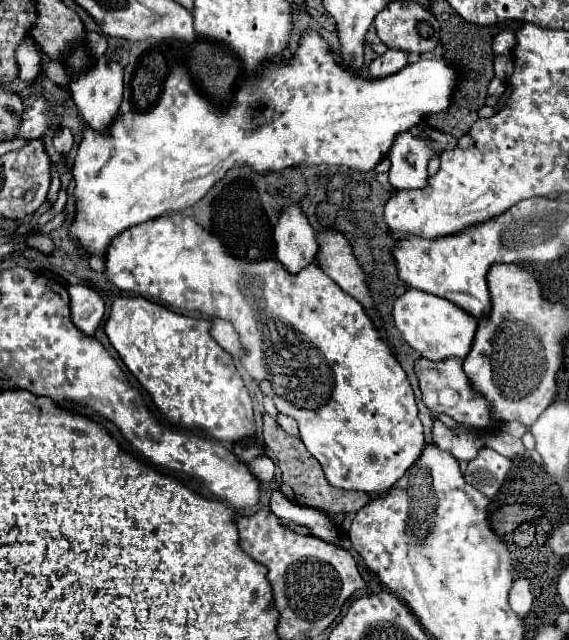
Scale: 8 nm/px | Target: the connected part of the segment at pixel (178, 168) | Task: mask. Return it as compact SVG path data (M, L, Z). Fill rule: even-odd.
M306 31L302 41L300 41L300 47L296 51L296 55L292 59L280 59L278 61L270 61L266 63L266 67L250 81L246 81L232 97L230 105L226 109L216 109L210 99L206 95L202 95L190 81L188 73L184 67L176 65L172 69L172 73L168 75L166 83L164 83L164 89L162 89L162 95L158 99L158 105L150 111L150 113L126 113L126 115L118 115L118 119L114 121L112 125L112 133L110 135L100 135L96 131L92 131L90 127L84 127L84 133L82 133L82 143L78 147L78 155L74 159L74 167L72 167L72 175L74 175L74 181L76 181L76 189L74 189L74 203L76 203L76 211L74 211L74 219L70 223L70 237L80 245L80 255L82 257L102 257L108 249L108 245L112 243L112 239L116 235L120 235L122 231L134 227L134 225L140 225L148 219L156 219L164 213L170 213L170 211L182 211L190 205L194 205L196 201L200 201L206 191L214 185L216 179L224 177L224 173L234 167L234 165L250 165L254 171L258 173L264 173L264 171L278 171L278 169L284 169L284 167L290 167L290 165L300 165L300 163L308 163L308 165L320 165L320 163L328 163L328 165L342 165L342 167L350 167L350 169L356 169L356 171L372 171L388 153L394 137L402 131L410 131L412 127L416 127L426 115L432 115L432 113L444 113L450 109L450 103L454 101L454 91L458 89L458 83L464 79L464 75L460 73L460 69L456 65L450 65L448 59L434 59L434 57L422 57L418 61L412 61L408 63L402 71L390 75L390 79L374 79L370 81L366 75L354 75L352 71L346 71L344 67L338 65L338 59L336 55L330 53L328 49L328 43L316 35L316 33L310 33ZM250 107L256 107L256 117L250 119Z

